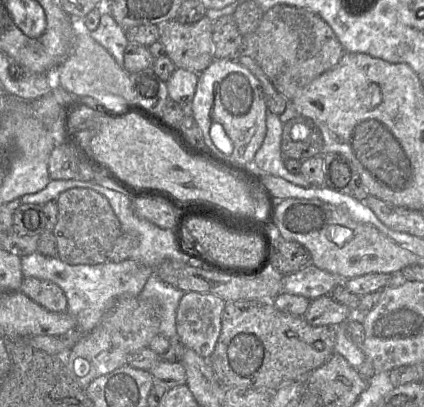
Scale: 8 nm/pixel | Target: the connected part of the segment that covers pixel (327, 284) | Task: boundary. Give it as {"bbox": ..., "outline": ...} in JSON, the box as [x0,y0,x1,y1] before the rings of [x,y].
{"bbox":[281,264,349,301],"outline":[[[311,264],[298,272],[281,277],[281,286],[282,292],[303,296],[312,301],[329,295],[338,284],[346,280],[349,279],[341,279]]]}

